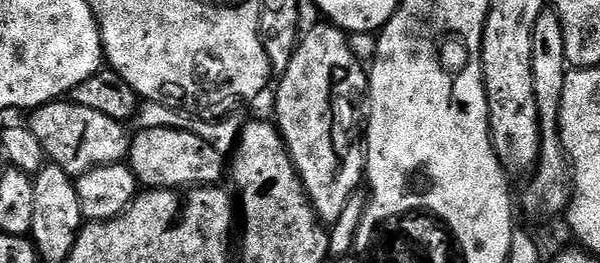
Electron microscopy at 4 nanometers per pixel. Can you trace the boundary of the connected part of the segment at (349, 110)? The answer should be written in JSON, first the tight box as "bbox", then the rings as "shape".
{"bbox":[275,25,369,225],"shape":[[[324,25],[325,27],[313,27],[309,32],[300,36],[297,48],[293,51],[287,69],[280,72],[279,78],[281,79],[277,83],[277,119],[275,118],[275,126],[281,133],[281,138],[285,141],[285,148],[289,151],[289,156],[293,159],[293,166],[297,169],[297,178],[301,180],[301,184],[305,186],[305,192],[309,195],[309,204],[313,206],[313,211],[316,213],[318,219],[322,224],[332,225],[339,221],[340,214],[343,213],[343,209],[348,205],[349,199],[354,198],[357,186],[362,186],[363,176],[365,173],[365,157],[362,148],[356,147],[353,144],[353,126],[357,123],[357,102],[366,98],[369,90],[369,76],[367,74],[366,64],[361,64],[357,60],[355,52],[349,48],[350,36],[346,32],[342,31],[340,27],[334,27],[332,25]]]}

